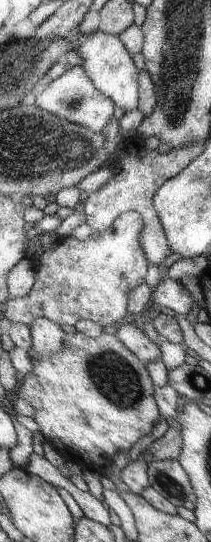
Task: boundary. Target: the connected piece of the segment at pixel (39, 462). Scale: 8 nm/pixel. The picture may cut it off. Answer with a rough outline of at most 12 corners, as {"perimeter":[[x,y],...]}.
{"perimeter":[[38,454],[26,470],[70,492],[86,518],[110,526],[110,510],[90,492],[82,492]]}

